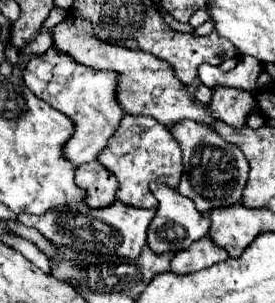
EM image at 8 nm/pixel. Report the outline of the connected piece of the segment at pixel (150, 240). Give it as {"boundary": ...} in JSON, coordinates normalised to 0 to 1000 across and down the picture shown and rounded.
{"boundary":[[[556,597],[542,617],[549,617],[549,637],[564,644],[564,657],[578,663],[571,703],[564,703],[564,716],[556,716],[556,729],[549,729],[542,756],[535,756],[535,809],[542,809],[542,822],[556,835],[578,835],[585,842],[585,835],[615,835],[615,828],[622,835],[665,828],[702,795],[724,795],[731,782],[753,776],[767,729],[709,690],[702,663],[687,663],[680,650],[665,650],[636,624],[622,624],[607,611],[585,611],[571,597]]]}

